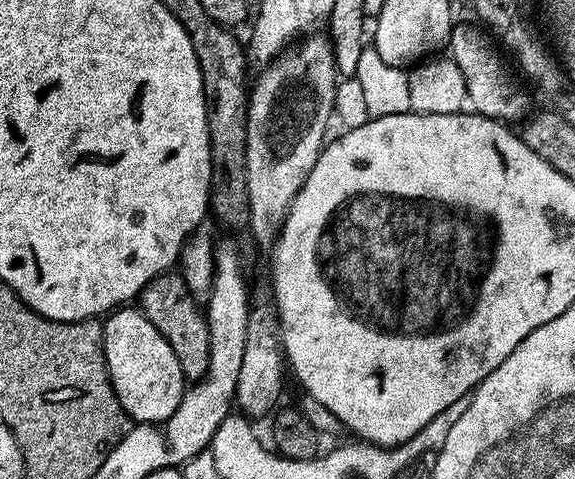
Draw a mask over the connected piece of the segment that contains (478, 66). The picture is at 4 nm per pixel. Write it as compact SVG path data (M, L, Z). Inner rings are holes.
M474 24L453 26L450 57L458 64L458 68L462 68L468 93L467 105L475 113L505 124L513 124L512 122L527 116L528 109L532 106L531 96L524 91L523 84L508 71L508 66L504 63L505 55L498 49L497 43L480 31L479 26Z

